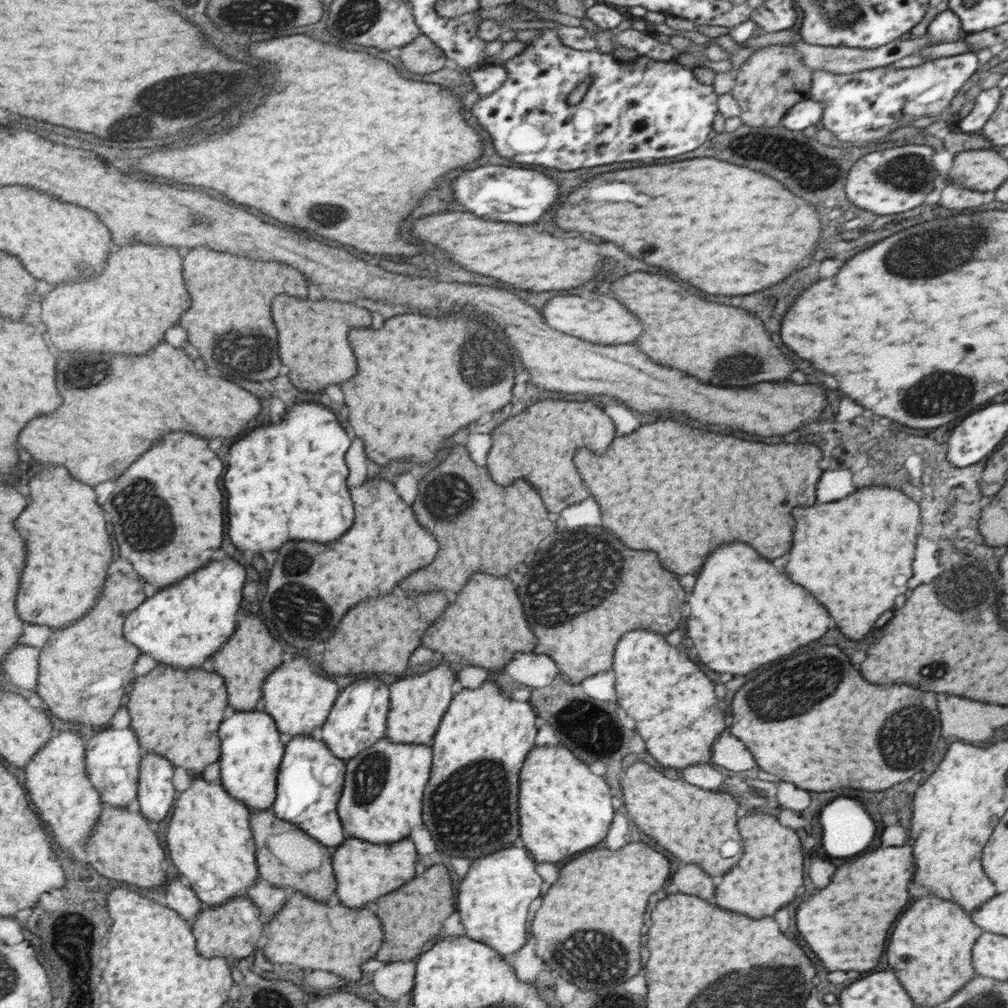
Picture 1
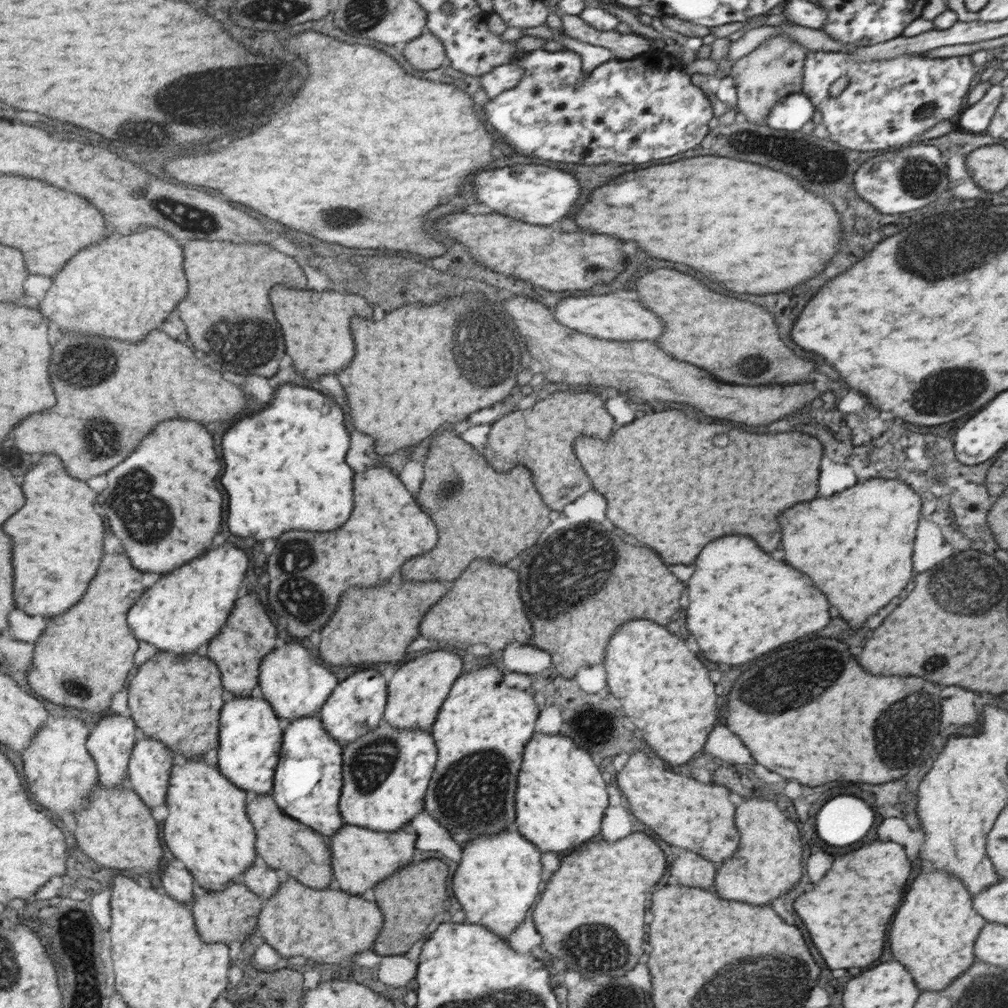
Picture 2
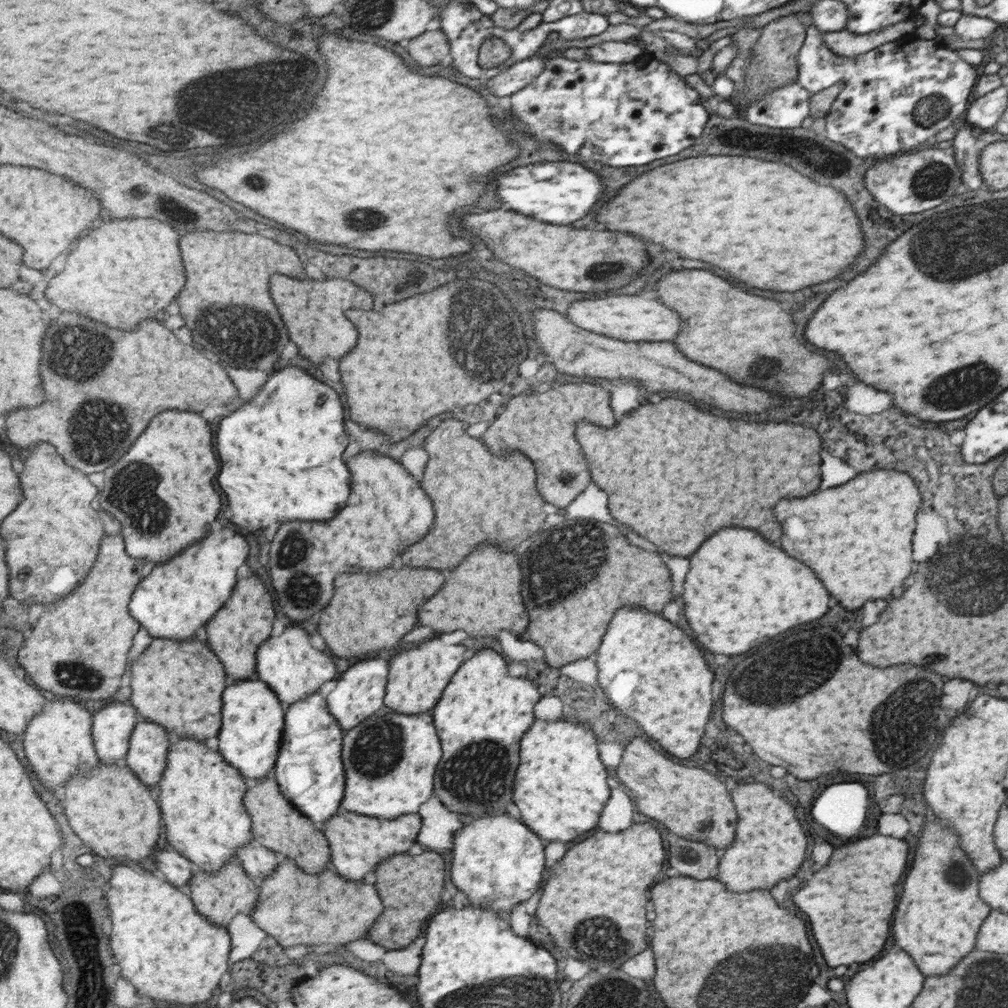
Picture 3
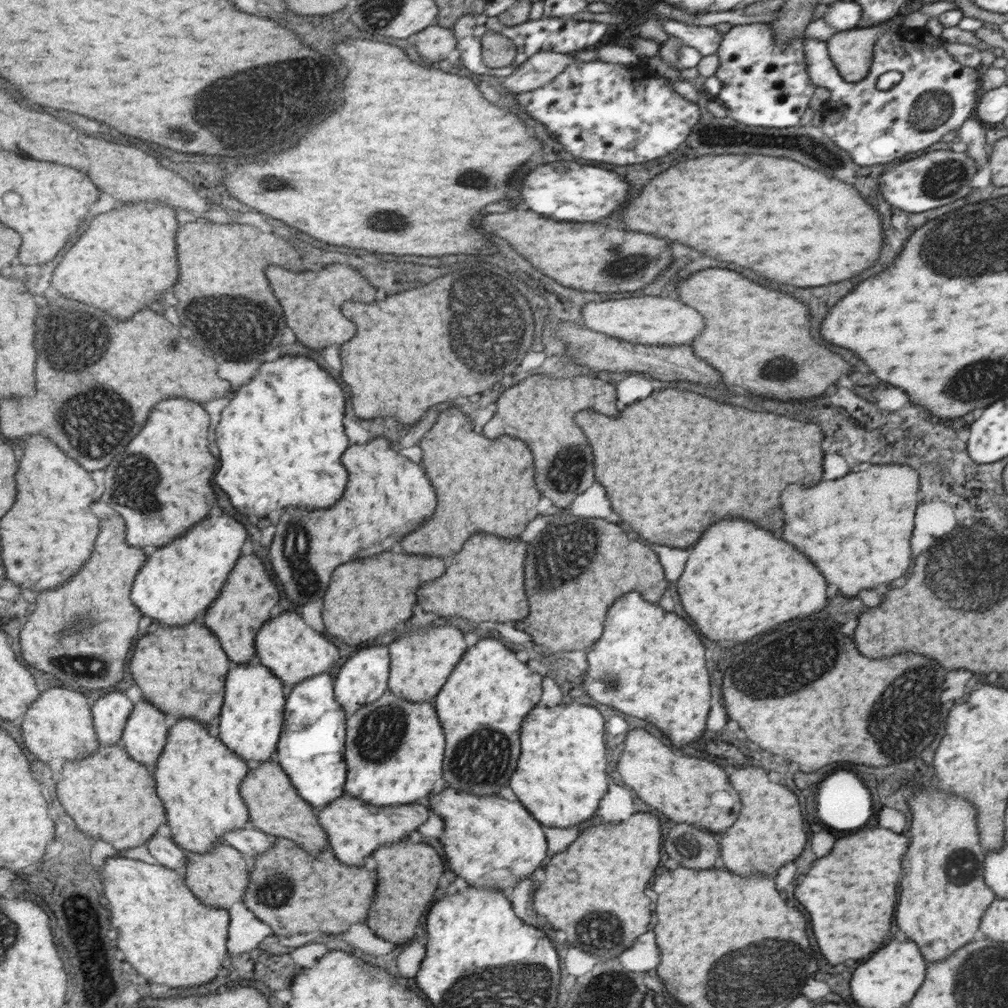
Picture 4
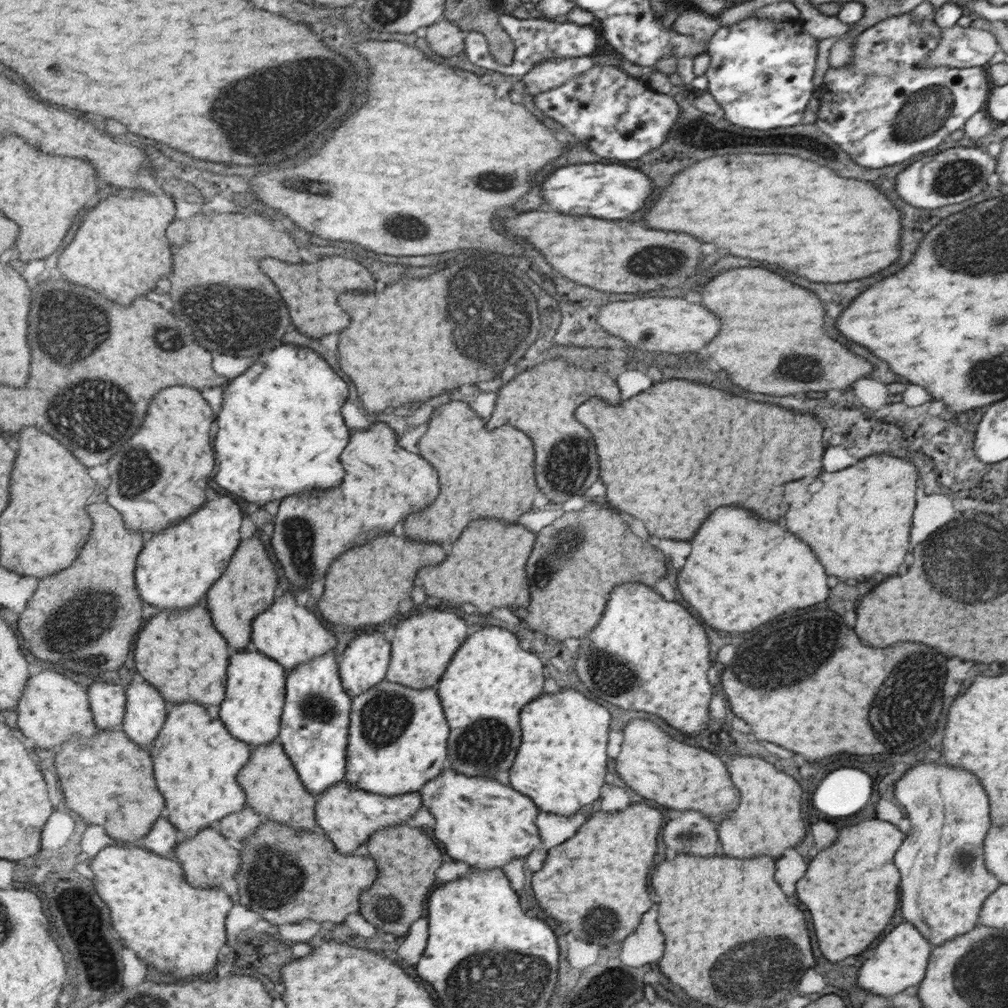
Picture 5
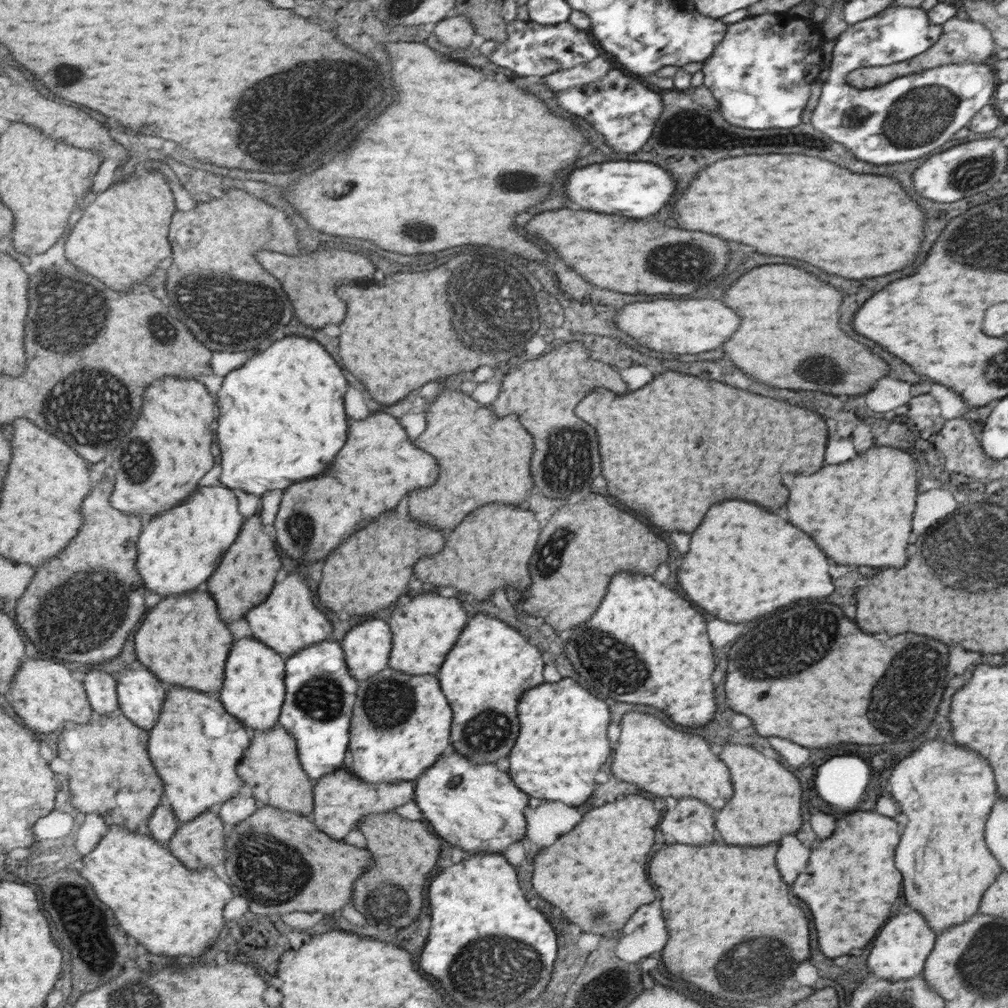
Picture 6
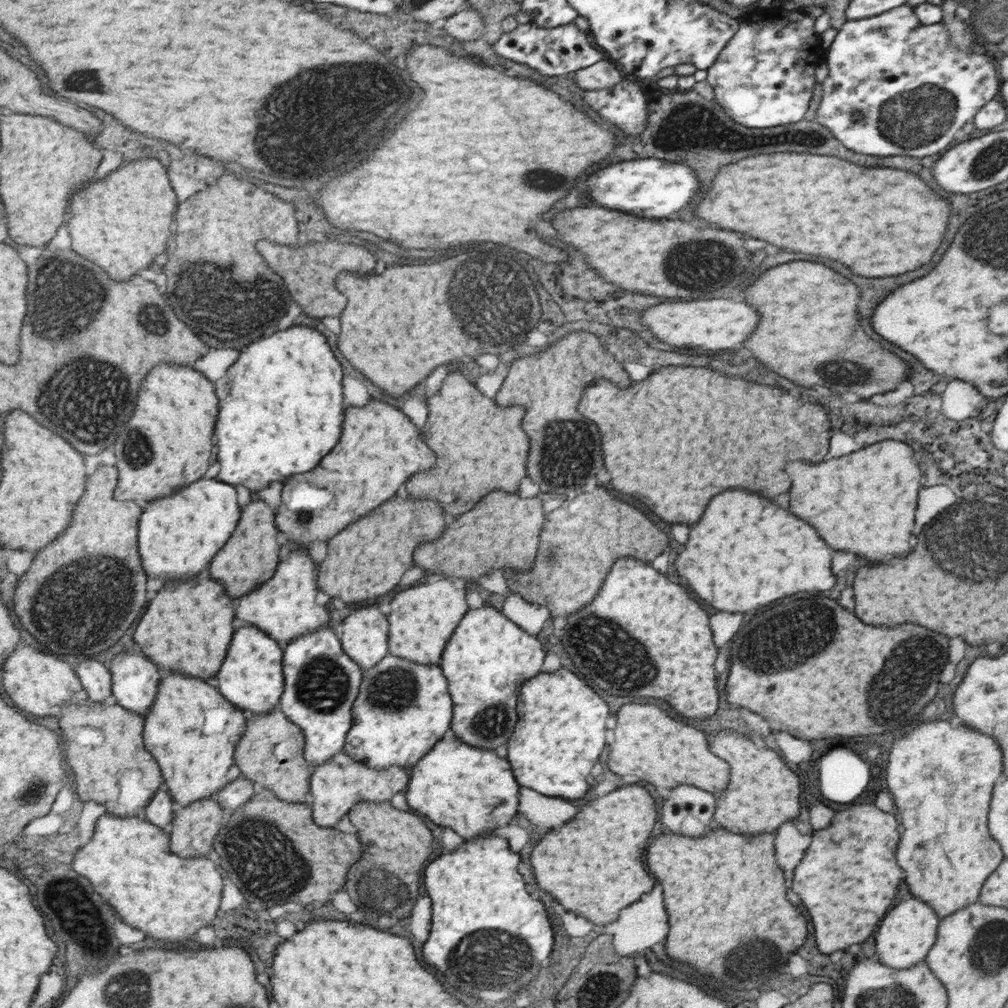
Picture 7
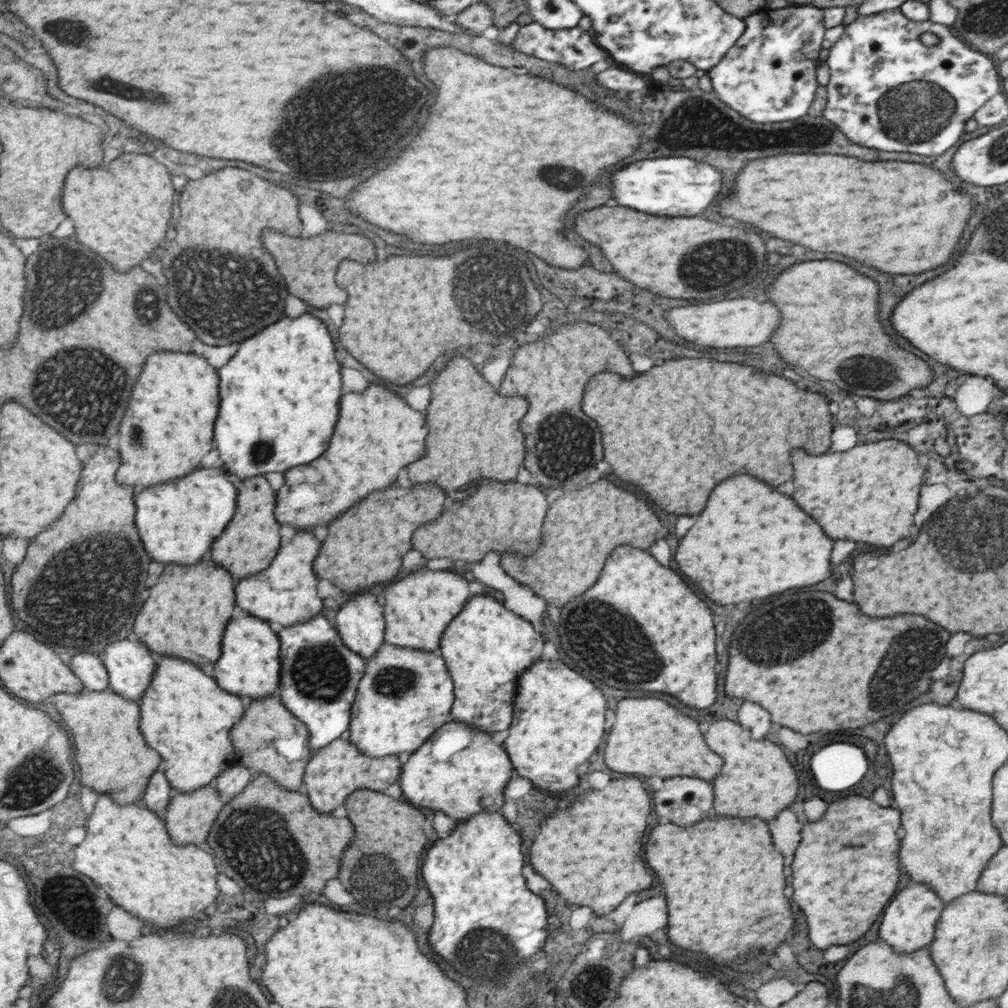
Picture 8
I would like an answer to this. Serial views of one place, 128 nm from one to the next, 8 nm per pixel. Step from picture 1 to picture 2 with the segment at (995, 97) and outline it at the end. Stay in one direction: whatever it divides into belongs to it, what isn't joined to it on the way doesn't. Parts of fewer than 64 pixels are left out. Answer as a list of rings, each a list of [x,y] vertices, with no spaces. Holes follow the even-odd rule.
[[[1000,84],[992,85],[976,104],[968,106],[962,112],[962,120],[958,121],[962,131],[970,133],[984,132],[988,128],[992,117],[995,116],[1004,91],[1005,89]]]

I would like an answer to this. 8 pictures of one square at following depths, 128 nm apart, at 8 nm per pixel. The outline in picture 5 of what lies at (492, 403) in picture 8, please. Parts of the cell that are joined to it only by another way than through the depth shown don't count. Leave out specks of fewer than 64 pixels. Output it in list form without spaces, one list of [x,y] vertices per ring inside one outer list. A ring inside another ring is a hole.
[[[468,400],[448,402],[436,408],[430,428],[420,440],[418,448],[426,460],[434,460],[434,468],[438,468],[438,474],[442,476],[442,496],[438,496],[430,508],[406,520],[404,526],[410,532],[406,536],[414,540],[454,542],[460,538],[466,524],[476,518],[496,518],[514,524],[524,512],[530,510],[534,494],[540,488],[534,482],[532,440],[512,426],[500,426],[490,432],[486,420],[471,409]],[[440,498],[446,498],[444,512],[448,514],[448,520],[444,520],[444,524],[438,520]],[[436,526],[444,526],[442,530],[458,530],[458,534],[434,536]]]

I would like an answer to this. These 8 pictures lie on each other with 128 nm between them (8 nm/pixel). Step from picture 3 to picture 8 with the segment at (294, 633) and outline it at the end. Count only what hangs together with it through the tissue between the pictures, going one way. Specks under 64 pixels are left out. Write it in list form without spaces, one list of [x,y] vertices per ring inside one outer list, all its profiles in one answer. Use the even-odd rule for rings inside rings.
[[[298,534],[290,544],[281,548],[280,556],[270,566],[270,570],[240,582],[238,604],[246,608],[246,612],[254,612],[254,616],[262,616],[262,620],[270,620],[272,624],[276,624],[278,632],[282,631],[280,626],[296,626],[298,622],[312,620],[314,616],[324,612],[324,600],[318,596],[320,580],[314,570],[320,548],[322,542],[316,538],[316,534]]]

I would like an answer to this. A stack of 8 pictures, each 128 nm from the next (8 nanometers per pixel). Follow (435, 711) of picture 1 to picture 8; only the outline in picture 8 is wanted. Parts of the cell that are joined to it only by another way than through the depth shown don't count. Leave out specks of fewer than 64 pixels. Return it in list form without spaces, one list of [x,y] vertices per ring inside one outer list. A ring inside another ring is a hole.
[[[420,569],[420,572],[406,576],[404,580],[388,586],[384,590],[386,600],[386,642],[401,646],[402,648],[416,648],[426,652],[434,652],[440,648],[440,638],[446,626],[456,618],[456,614],[462,610],[462,606],[468,600],[468,582],[452,572],[434,572],[434,570]]]

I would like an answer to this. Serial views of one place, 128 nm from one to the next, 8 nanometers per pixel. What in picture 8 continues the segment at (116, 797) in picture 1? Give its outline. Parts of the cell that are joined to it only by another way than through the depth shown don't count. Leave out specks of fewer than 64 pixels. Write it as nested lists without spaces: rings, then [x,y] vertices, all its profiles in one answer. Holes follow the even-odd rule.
[[[81,651],[69,661],[74,672],[82,677],[87,690],[104,692],[111,689],[111,674],[100,653]]]

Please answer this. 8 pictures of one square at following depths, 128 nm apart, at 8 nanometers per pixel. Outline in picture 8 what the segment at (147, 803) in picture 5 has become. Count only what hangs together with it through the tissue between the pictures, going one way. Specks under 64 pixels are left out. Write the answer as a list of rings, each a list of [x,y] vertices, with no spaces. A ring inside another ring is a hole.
[[[112,689],[104,692],[85,690],[81,694],[70,694],[61,692],[52,697],[52,702],[57,704],[58,712],[62,718],[70,724],[71,732],[76,736],[78,744],[78,760],[82,762],[84,770],[84,786],[89,786],[101,794],[116,796],[120,804],[134,804],[147,793],[150,781],[154,774],[159,771],[162,764],[161,752],[149,744],[143,731],[143,712],[141,702],[128,700],[121,693]]]

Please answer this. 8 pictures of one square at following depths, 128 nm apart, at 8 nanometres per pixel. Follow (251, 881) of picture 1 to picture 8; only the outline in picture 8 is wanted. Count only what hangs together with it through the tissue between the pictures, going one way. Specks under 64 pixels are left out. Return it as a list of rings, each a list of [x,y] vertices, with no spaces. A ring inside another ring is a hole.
[[[166,658],[157,670],[153,683],[141,702],[143,712],[143,731],[146,740],[154,748],[166,756],[166,774],[170,782],[179,792],[194,792],[212,784],[220,774],[236,764],[237,746],[232,740],[234,726],[244,720],[249,702],[244,696],[228,692],[216,682],[216,678],[208,676],[200,666],[180,658]]]

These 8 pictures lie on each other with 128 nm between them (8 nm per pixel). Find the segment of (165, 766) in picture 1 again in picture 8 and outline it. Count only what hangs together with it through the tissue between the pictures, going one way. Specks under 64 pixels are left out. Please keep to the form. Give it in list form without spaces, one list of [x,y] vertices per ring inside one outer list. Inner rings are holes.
[[[122,639],[104,650],[111,674],[111,689],[128,700],[142,702],[157,674],[158,662],[142,642]]]

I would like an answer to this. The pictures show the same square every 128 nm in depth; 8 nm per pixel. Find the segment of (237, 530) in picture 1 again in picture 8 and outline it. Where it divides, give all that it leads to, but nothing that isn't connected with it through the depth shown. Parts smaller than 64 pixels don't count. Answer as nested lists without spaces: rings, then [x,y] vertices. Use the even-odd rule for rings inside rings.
[[[312,316],[284,318],[266,328],[262,334],[246,340],[238,356],[220,369],[222,382],[222,420],[218,420],[216,440],[228,470],[244,481],[262,472],[288,472],[296,466],[310,464],[330,450],[336,426],[344,384],[342,364],[336,358],[334,336],[328,326]]]

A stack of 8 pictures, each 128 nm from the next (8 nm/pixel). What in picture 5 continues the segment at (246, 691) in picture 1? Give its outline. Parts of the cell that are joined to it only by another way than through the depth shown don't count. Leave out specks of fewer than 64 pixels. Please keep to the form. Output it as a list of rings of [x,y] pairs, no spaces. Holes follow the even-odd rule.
[[[260,538],[244,542],[236,556],[236,568],[230,566],[226,576],[210,590],[210,610],[214,612],[214,622],[218,624],[218,628],[222,628],[222,634],[230,640],[234,650],[250,648],[254,630],[254,622],[250,620],[256,620],[262,612],[272,608],[278,596],[278,582],[280,582],[278,568],[272,556],[260,550],[264,550]]]

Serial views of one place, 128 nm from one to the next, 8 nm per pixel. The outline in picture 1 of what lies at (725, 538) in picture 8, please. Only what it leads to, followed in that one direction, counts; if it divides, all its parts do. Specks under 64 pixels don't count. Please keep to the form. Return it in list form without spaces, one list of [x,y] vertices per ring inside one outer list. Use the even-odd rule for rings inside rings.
[[[742,542],[720,546],[710,554],[710,560],[706,560],[706,568],[702,568],[702,572],[698,574],[698,582],[690,594],[688,606],[690,616],[686,628],[698,650],[700,662],[710,670],[738,676],[744,676],[774,660],[796,654],[798,648],[822,638],[828,632],[830,622],[826,608],[820,606],[812,594],[808,594],[802,586],[790,582],[786,574],[778,572],[768,560],[760,558],[754,548]]]

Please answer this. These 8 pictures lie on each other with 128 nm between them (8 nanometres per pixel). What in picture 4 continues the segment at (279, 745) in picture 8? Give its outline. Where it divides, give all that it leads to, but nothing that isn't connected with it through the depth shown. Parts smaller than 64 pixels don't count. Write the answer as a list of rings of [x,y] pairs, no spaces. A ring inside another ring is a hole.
[[[277,756],[252,769],[245,780],[242,794],[250,807],[255,826],[274,837],[293,840],[301,845],[301,848],[308,849],[313,856],[330,847],[329,832],[319,820],[318,810],[298,792],[296,784]]]

